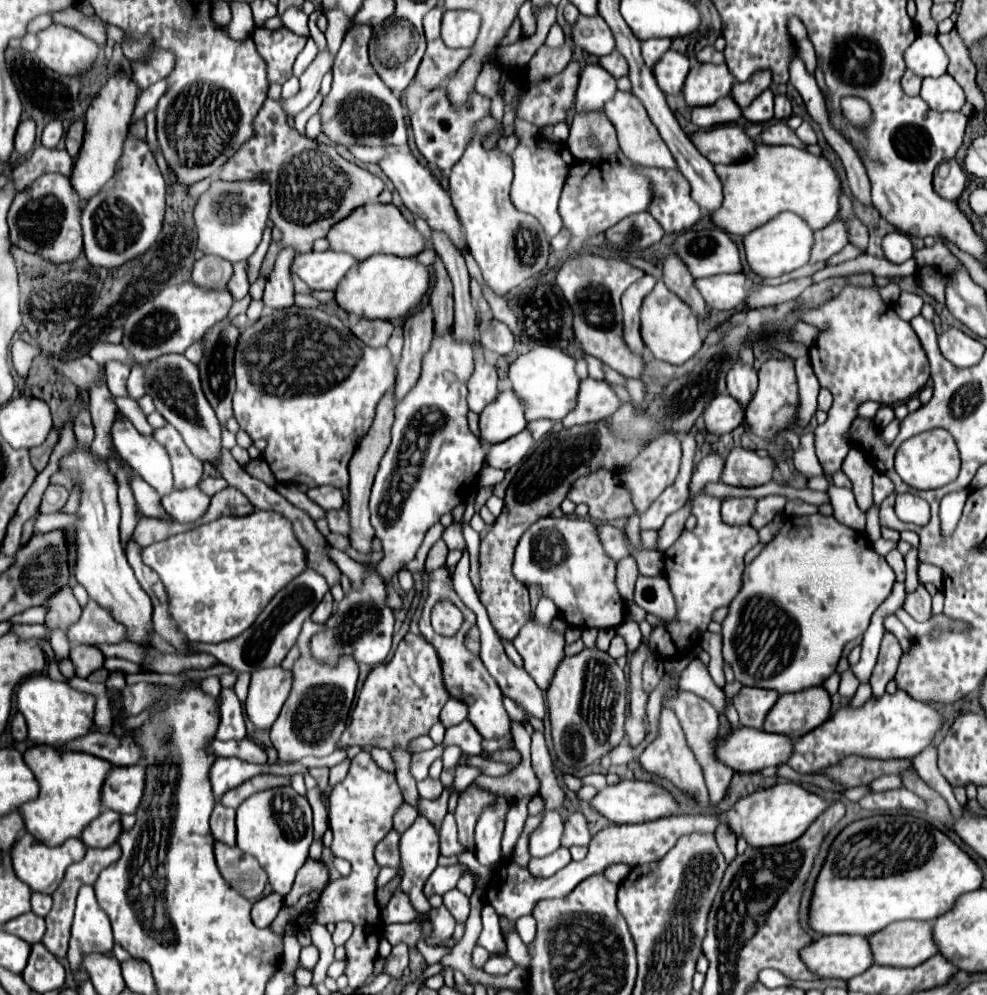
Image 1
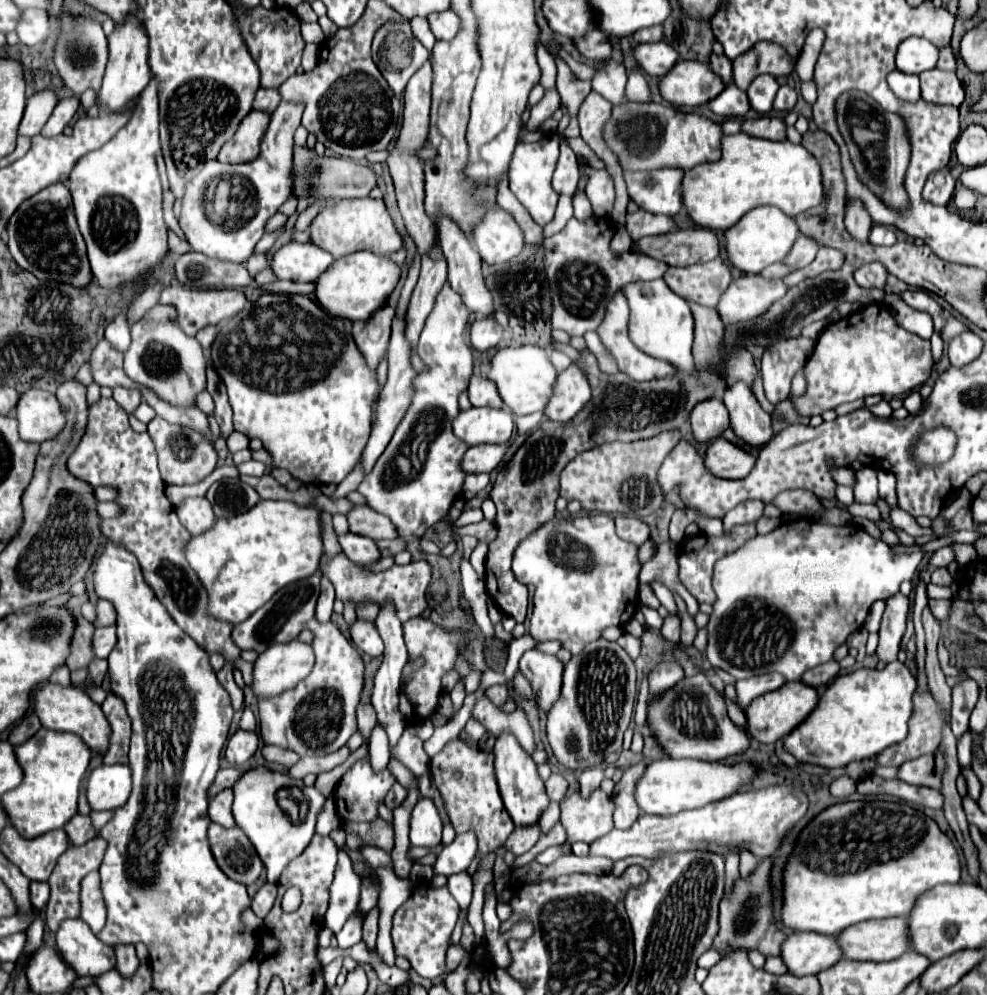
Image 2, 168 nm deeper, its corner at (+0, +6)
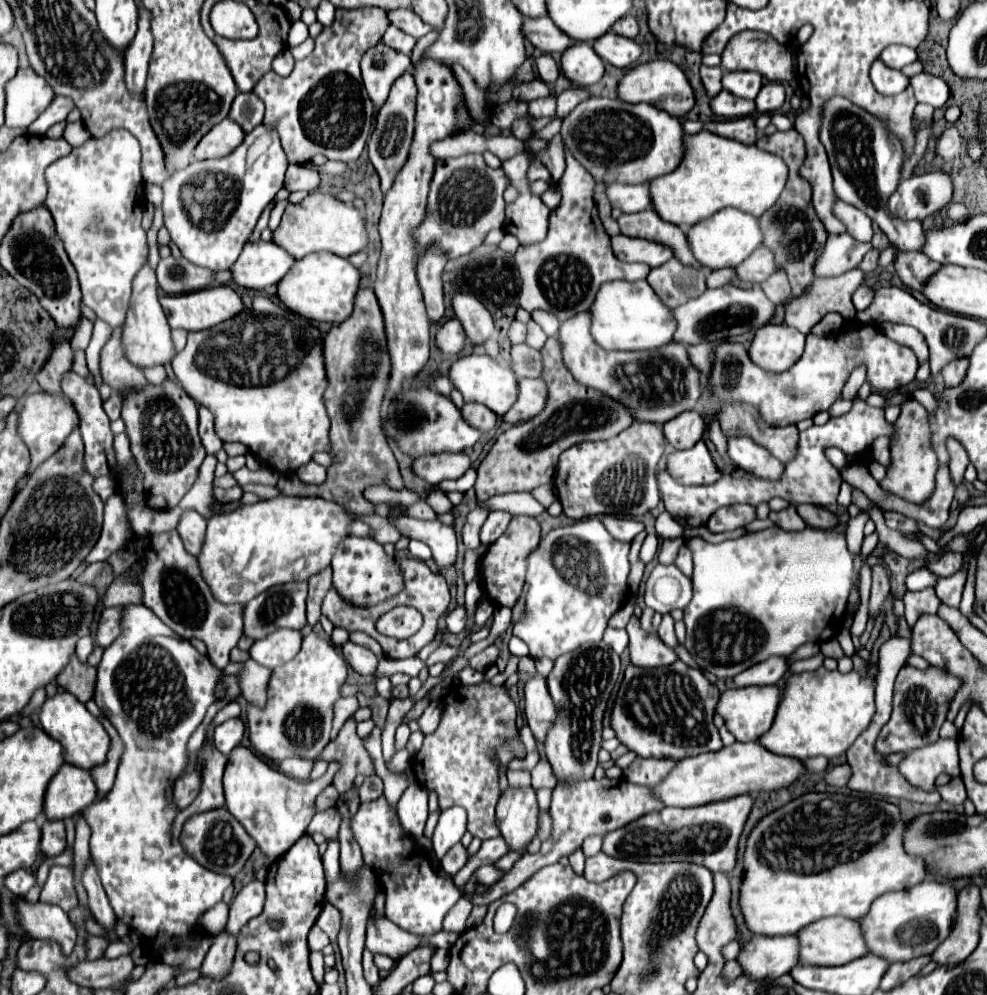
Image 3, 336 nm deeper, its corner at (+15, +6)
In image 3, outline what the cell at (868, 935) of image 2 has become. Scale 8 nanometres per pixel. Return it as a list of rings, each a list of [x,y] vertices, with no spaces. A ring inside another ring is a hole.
[[[822,918],[820,922],[814,922],[812,926],[800,930],[798,938],[800,938],[800,964],[840,966],[870,952],[868,944],[864,942],[864,932],[860,930],[860,922],[848,918]]]

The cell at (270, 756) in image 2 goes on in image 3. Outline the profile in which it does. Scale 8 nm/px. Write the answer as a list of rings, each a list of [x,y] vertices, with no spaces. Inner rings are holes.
[[[284,758],[284,762],[278,762],[278,770],[296,780],[308,780],[312,766],[314,766],[314,762],[304,760],[304,758]]]

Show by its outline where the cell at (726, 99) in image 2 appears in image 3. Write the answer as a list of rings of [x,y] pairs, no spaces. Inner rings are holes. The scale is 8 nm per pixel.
[[[722,90],[716,98],[710,100],[710,108],[716,116],[724,116],[724,118],[738,118],[738,116],[748,116],[756,110],[754,102],[744,100],[744,98],[736,98],[734,94],[730,94],[728,90]]]

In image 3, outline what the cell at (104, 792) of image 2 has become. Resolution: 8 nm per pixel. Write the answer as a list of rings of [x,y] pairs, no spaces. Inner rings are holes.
[[[64,764],[56,778],[48,784],[44,814],[48,820],[76,818],[86,806],[98,798],[98,790],[90,770]]]

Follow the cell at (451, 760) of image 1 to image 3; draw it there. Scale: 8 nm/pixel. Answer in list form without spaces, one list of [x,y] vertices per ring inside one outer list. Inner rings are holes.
[[[492,644],[492,646],[480,650],[478,654],[474,654],[474,656],[470,658],[468,666],[474,668],[474,670],[480,670],[480,672],[482,672],[482,670],[486,670],[488,666],[492,666],[492,664],[496,662],[496,658],[498,658],[498,648]]]

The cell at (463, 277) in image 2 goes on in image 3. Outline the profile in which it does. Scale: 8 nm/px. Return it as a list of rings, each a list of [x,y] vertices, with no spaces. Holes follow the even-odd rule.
[[[456,292],[452,296],[452,308],[456,318],[462,322],[468,340],[474,346],[480,346],[486,338],[494,336],[496,328],[494,328],[492,314],[486,310],[484,304],[478,302],[476,296],[468,292]]]

